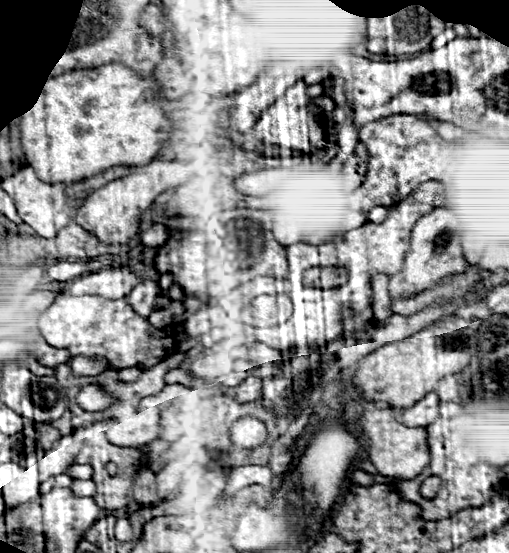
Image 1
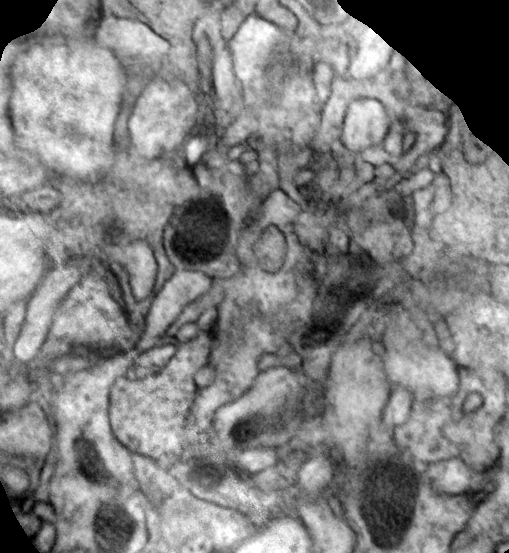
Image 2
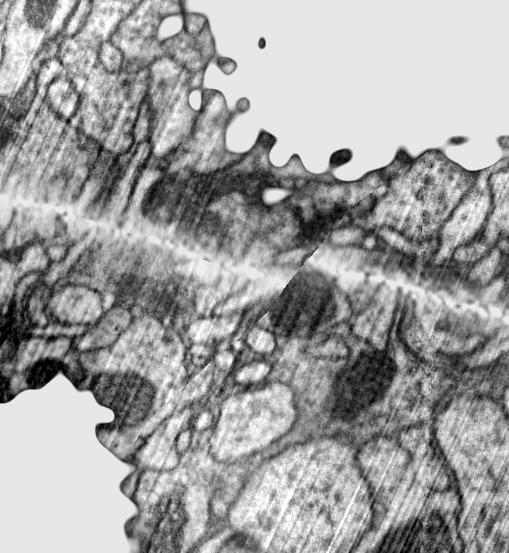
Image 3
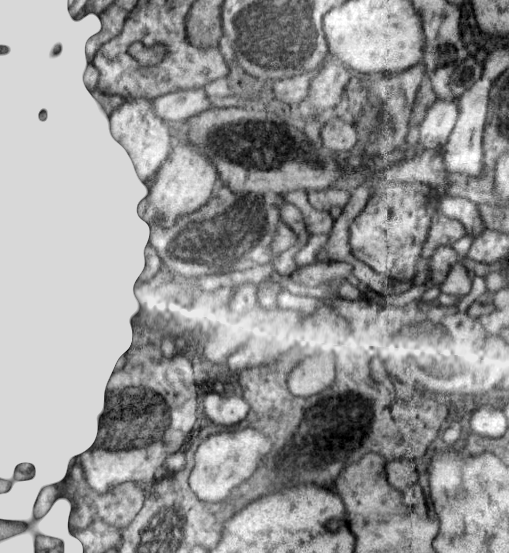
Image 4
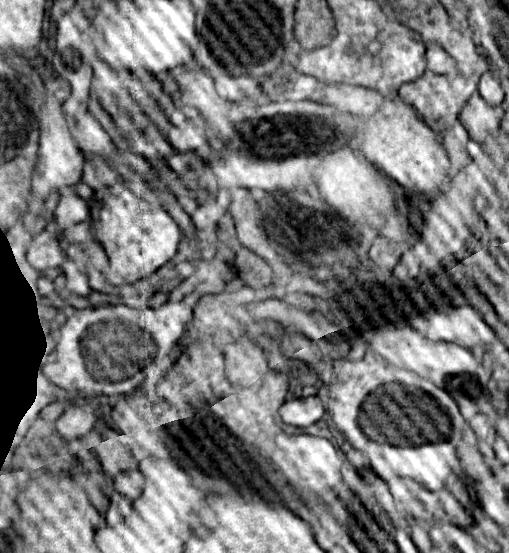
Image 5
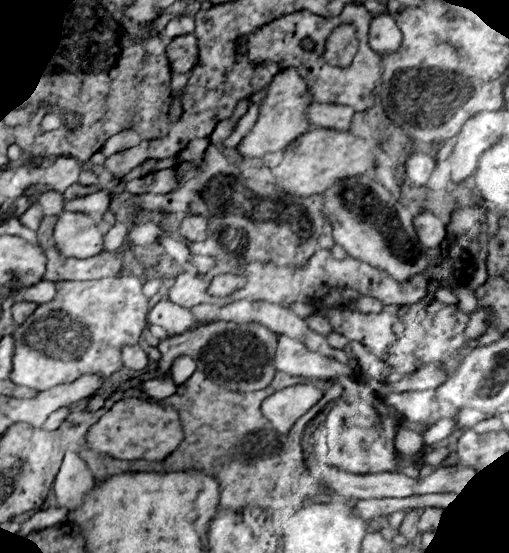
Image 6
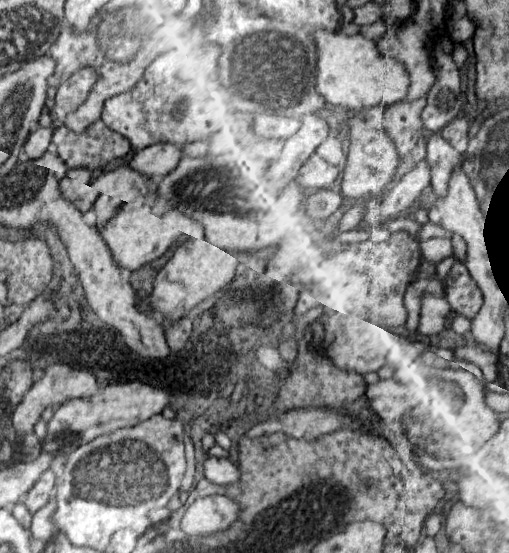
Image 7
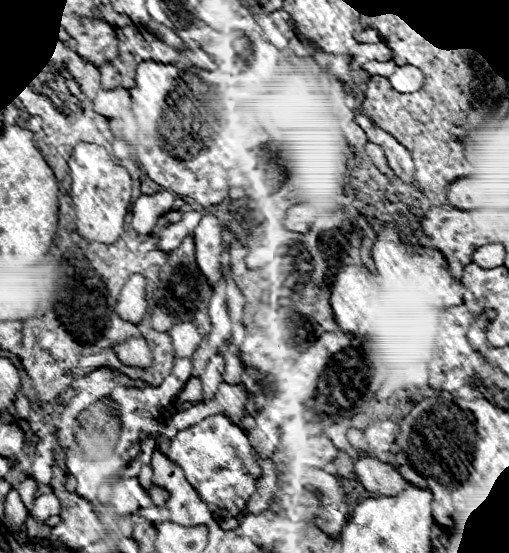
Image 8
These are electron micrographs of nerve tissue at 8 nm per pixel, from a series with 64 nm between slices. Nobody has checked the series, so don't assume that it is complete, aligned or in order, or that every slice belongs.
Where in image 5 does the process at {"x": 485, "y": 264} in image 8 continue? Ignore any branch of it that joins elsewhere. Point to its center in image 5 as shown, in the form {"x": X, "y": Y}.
{"x": 436, "y": 60}

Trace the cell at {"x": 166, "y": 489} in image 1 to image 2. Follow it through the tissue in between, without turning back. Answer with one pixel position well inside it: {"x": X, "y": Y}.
{"x": 430, "y": 135}

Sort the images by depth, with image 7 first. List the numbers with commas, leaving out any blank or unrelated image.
7, 5, 4, 8, 3, 6, 2, 1

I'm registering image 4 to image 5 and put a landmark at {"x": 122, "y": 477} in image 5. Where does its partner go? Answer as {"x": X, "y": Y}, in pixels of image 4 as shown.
{"x": 409, "y": 466}

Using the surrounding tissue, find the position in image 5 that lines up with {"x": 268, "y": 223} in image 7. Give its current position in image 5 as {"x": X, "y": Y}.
{"x": 261, "y": 167}

